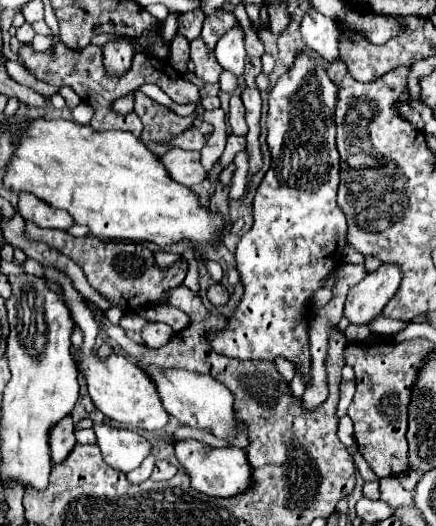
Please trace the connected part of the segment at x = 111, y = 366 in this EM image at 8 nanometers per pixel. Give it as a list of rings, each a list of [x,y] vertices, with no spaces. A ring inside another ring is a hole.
[[[45,267],[45,275],[49,283],[63,283],[63,291],[65,291],[65,299],[71,305],[71,313],[73,313],[73,321],[83,329],[83,345],[79,349],[73,349],[75,361],[77,361],[77,369],[83,373],[85,383],[87,383],[87,391],[91,401],[95,403],[95,407],[107,415],[109,419],[123,423],[127,427],[139,429],[139,431],[157,431],[163,429],[165,423],[169,421],[169,413],[163,409],[161,399],[157,397],[157,389],[155,385],[149,381],[149,377],[129,359],[125,359],[123,355],[109,355],[107,359],[101,359],[95,353],[95,339],[99,333],[99,327],[91,315],[91,311],[85,307],[83,297],[73,289],[71,281],[63,277],[61,271],[53,269],[53,267]],[[75,303],[83,303],[83,305],[75,305]]]

